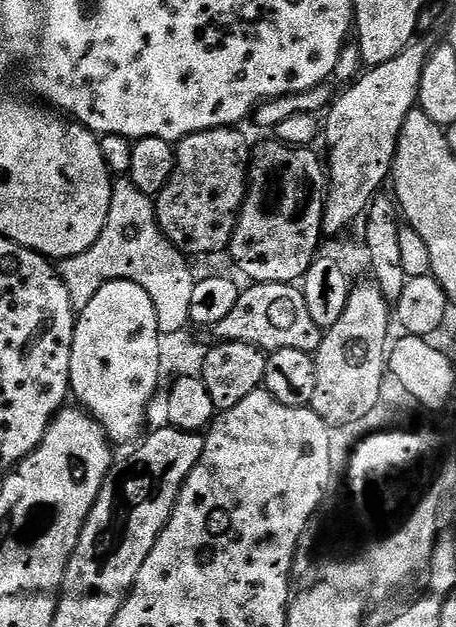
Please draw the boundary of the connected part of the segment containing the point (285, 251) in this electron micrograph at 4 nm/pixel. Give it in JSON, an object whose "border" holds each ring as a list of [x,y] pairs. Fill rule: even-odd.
{"border":[[[276,140],[252,151],[249,188],[227,247],[227,254],[249,277],[250,283],[300,283],[318,257],[317,245],[323,242],[321,225],[327,197],[327,170],[315,151]]]}

